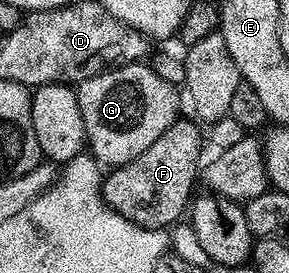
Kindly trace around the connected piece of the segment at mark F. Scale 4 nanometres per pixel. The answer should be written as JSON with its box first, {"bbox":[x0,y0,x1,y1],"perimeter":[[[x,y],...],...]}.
{"bbox":[102,117,202,230],"perimeter":[[[177,117],[176,122],[170,124],[170,128],[166,128],[166,132],[162,132],[162,136],[158,136],[158,140],[154,140],[154,144],[150,144],[150,148],[146,148],[146,152],[142,152],[142,156],[109,169],[102,182],[105,202],[112,209],[129,218],[130,221],[146,227],[147,230],[162,230],[179,223],[183,219],[180,217],[183,214],[185,217],[186,211],[189,209],[190,199],[193,197],[192,185],[198,182],[198,171],[202,166],[199,130],[201,127],[191,117],[188,117],[189,119],[184,117]]]}

